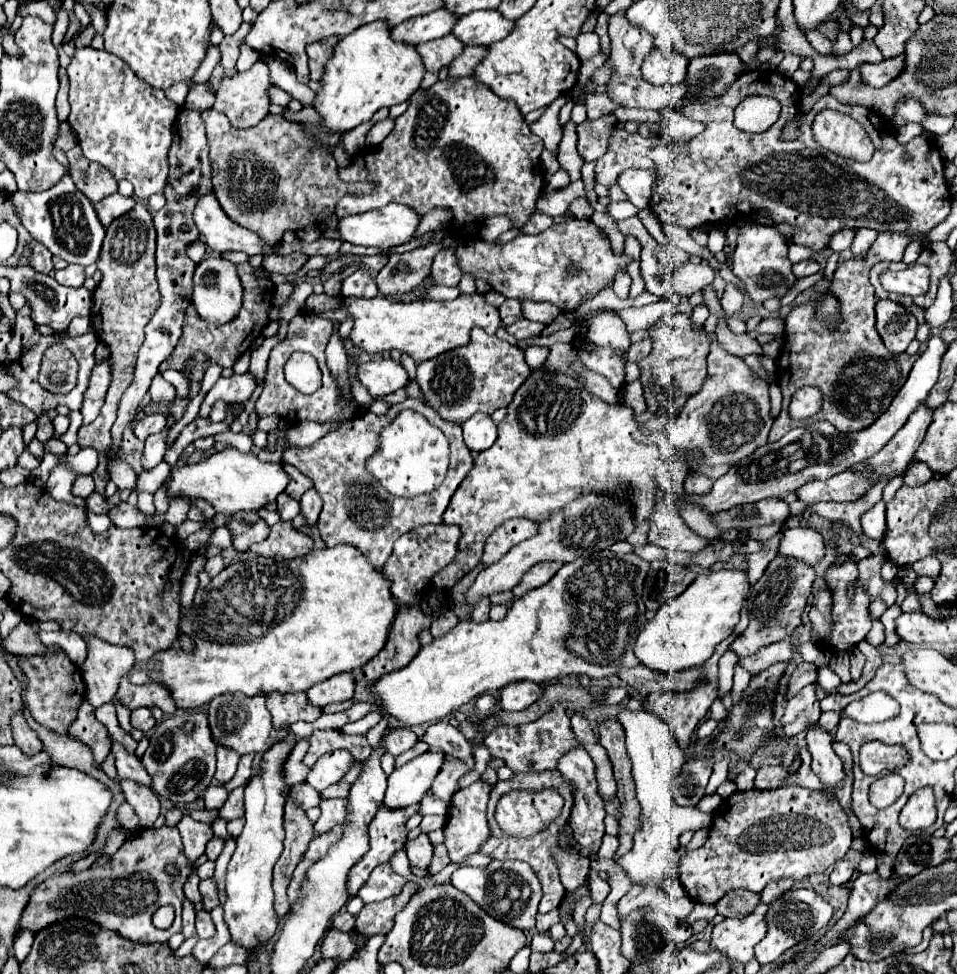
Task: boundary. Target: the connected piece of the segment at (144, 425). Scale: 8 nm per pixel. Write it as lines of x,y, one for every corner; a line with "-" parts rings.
148,414
148,416
144,416
144,418
136,424
134,434
136,434
138,440
144,442
150,434
158,434
158,432
162,432
164,426
166,426
166,420
164,420
162,414

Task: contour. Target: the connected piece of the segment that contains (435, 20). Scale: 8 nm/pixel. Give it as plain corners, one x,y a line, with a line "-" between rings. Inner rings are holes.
434,10
430,14
424,14
424,16
416,16
416,18
410,18
398,26
392,28
392,40
398,40
402,44
422,44
422,42
428,42
428,40
436,40
436,38
442,38
446,36
454,24
456,24
456,16
446,12
446,10

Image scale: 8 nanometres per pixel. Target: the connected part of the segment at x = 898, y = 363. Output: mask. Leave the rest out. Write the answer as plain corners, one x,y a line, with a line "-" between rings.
882,232
872,242
866,258
856,256
840,264
828,288
828,292
840,300
840,324
836,324
836,332
828,332
828,328
816,320
816,300
794,306
788,312
784,344
776,360
776,376
782,392
782,410
774,420
774,432
778,436
792,428
788,407
794,393
808,384
822,392
822,408
814,418
832,422
838,432
844,434
864,430
868,424
874,424
876,416
888,408
896,392
904,386
918,354
892,354
880,340
874,328
876,296
874,286
868,280
868,272
876,262
900,262
906,246
908,240
904,240
904,236
896,232

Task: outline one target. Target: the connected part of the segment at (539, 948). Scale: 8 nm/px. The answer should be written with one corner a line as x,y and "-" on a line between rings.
536,934
532,938
532,950
534,952
552,952
554,950
554,940
548,934

